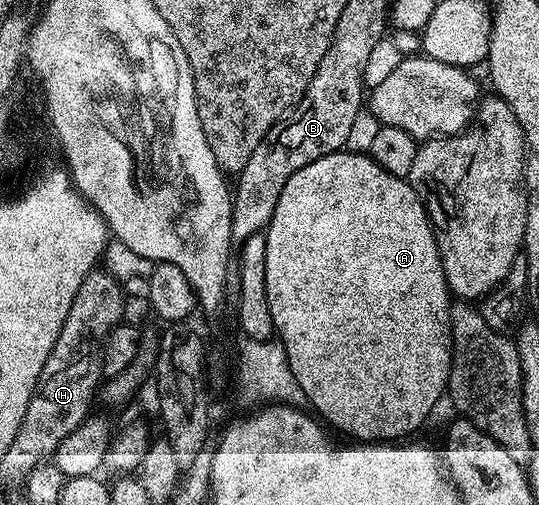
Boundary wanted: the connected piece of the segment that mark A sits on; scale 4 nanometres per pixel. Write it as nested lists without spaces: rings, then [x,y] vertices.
[[[337,152],[306,164],[306,168],[298,168],[298,172],[286,180],[286,188],[282,188],[282,196],[278,196],[278,208],[274,208],[274,216],[266,231],[266,304],[270,304],[275,337],[284,346],[290,372],[294,372],[294,380],[298,380],[307,405],[312,405],[311,409],[333,431],[341,430],[352,437],[349,439],[364,444],[388,444],[393,440],[407,439],[404,438],[407,434],[414,433],[431,416],[440,397],[445,397],[451,372],[452,306],[448,298],[450,291],[444,279],[440,250],[436,247],[436,231],[424,208],[424,201],[407,178],[386,172],[386,168],[379,166],[368,154]]]

